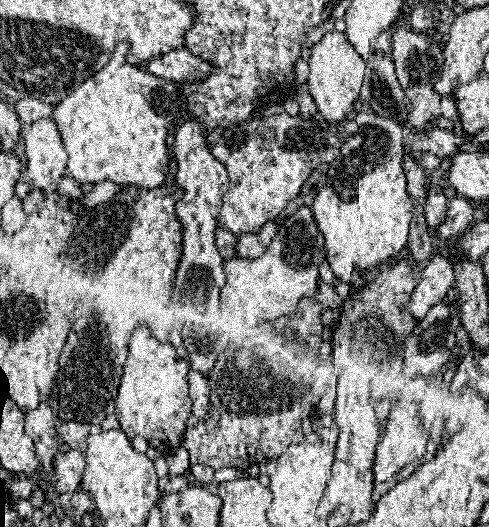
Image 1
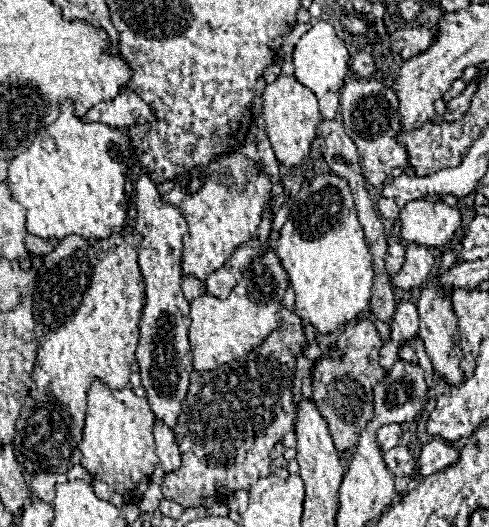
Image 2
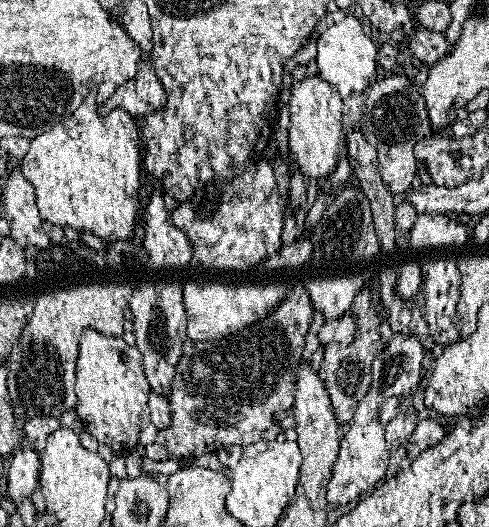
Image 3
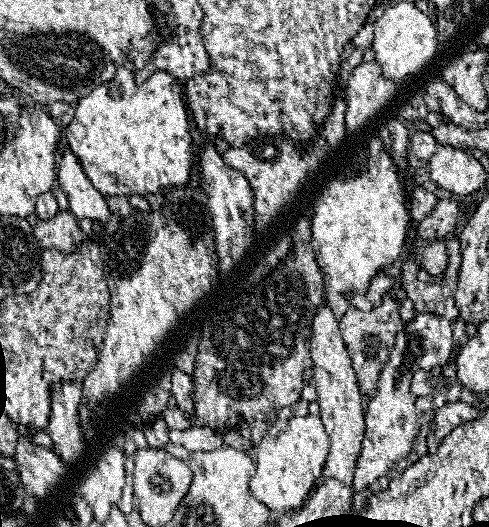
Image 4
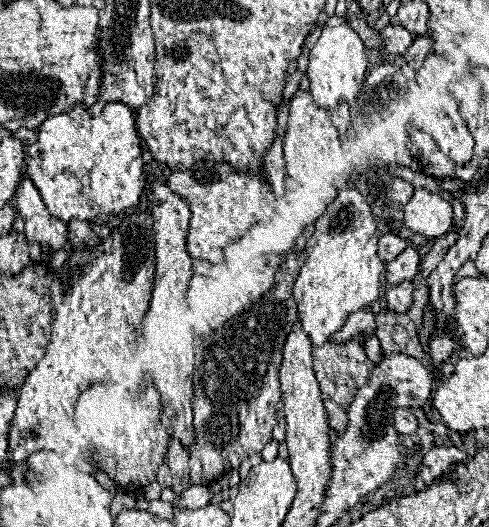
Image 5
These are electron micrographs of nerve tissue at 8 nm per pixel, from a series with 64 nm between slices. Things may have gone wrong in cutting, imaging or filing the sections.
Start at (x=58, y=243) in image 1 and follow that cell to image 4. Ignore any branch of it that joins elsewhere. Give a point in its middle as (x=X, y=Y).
(x=65, y=234)

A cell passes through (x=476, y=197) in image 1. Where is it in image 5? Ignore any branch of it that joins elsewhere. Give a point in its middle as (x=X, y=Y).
(x=426, y=214)

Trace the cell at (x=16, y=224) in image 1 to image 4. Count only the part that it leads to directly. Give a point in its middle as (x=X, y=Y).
(x=47, y=206)

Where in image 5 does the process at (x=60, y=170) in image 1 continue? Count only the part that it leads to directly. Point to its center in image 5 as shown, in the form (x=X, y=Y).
(x=41, y=228)

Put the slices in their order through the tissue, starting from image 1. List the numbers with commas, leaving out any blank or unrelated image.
1, 2, 3, 4, 5

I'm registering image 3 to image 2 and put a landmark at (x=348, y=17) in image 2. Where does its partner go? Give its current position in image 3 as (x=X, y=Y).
(x=377, y=12)

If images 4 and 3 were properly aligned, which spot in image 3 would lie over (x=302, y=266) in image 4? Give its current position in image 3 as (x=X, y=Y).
(x=290, y=312)

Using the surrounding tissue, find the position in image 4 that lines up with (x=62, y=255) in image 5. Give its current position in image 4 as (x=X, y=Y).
(x=113, y=233)

